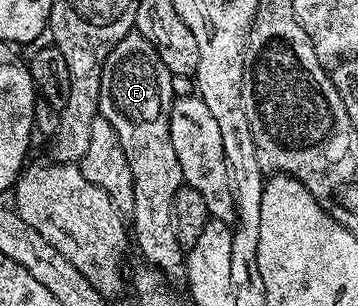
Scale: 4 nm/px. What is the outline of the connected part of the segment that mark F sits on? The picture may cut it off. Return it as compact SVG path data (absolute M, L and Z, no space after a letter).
M131 32L119 43L113 45L107 55L105 66L101 72L101 86L99 87L99 113L115 127L115 135L119 135L119 143L127 155L127 163L131 167L133 186L135 187L135 203L131 214L131 237L135 242L135 249L145 256L144 260L160 273L164 273L170 282L185 281L186 250L179 247L179 239L175 239L173 226L173 204L175 191L182 185L179 158L171 143L171 131L168 130L169 112L175 98L172 89L173 74L159 59L157 48L152 45L142 33Z

